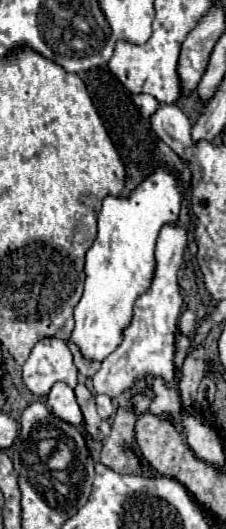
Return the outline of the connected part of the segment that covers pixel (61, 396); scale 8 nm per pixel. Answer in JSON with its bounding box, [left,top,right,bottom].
[46,382,82,426]

